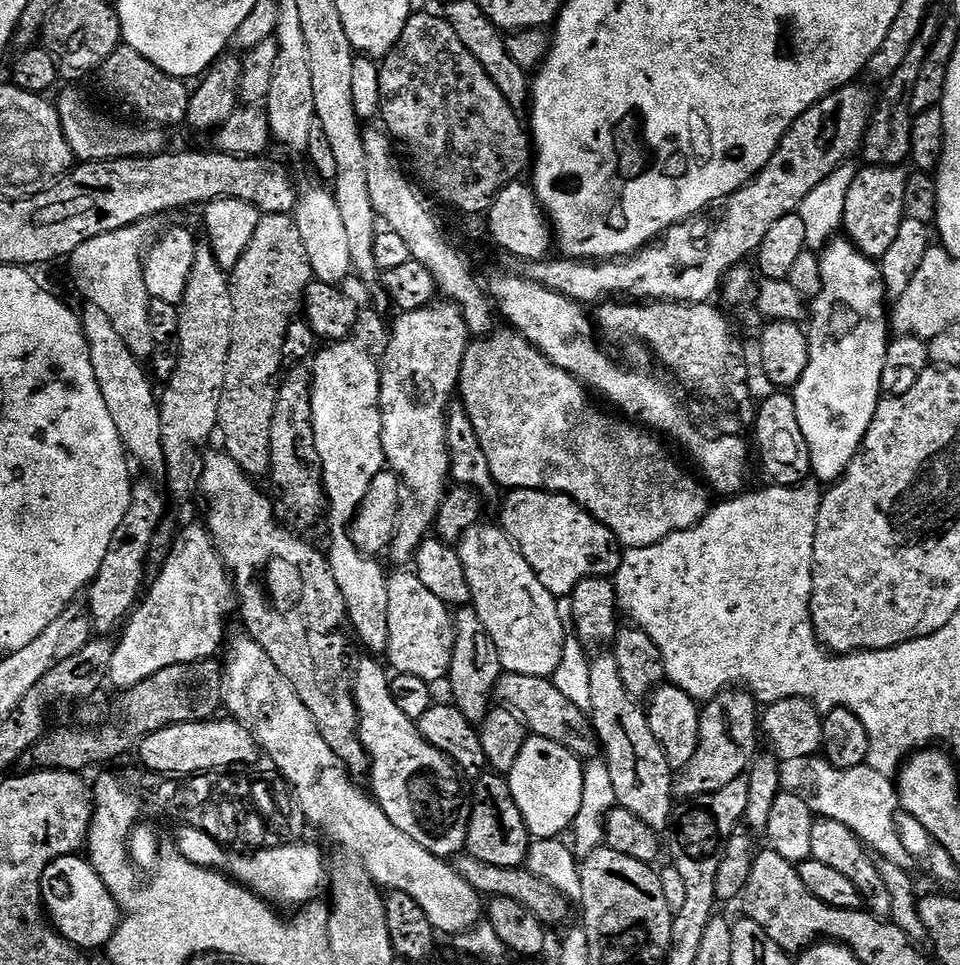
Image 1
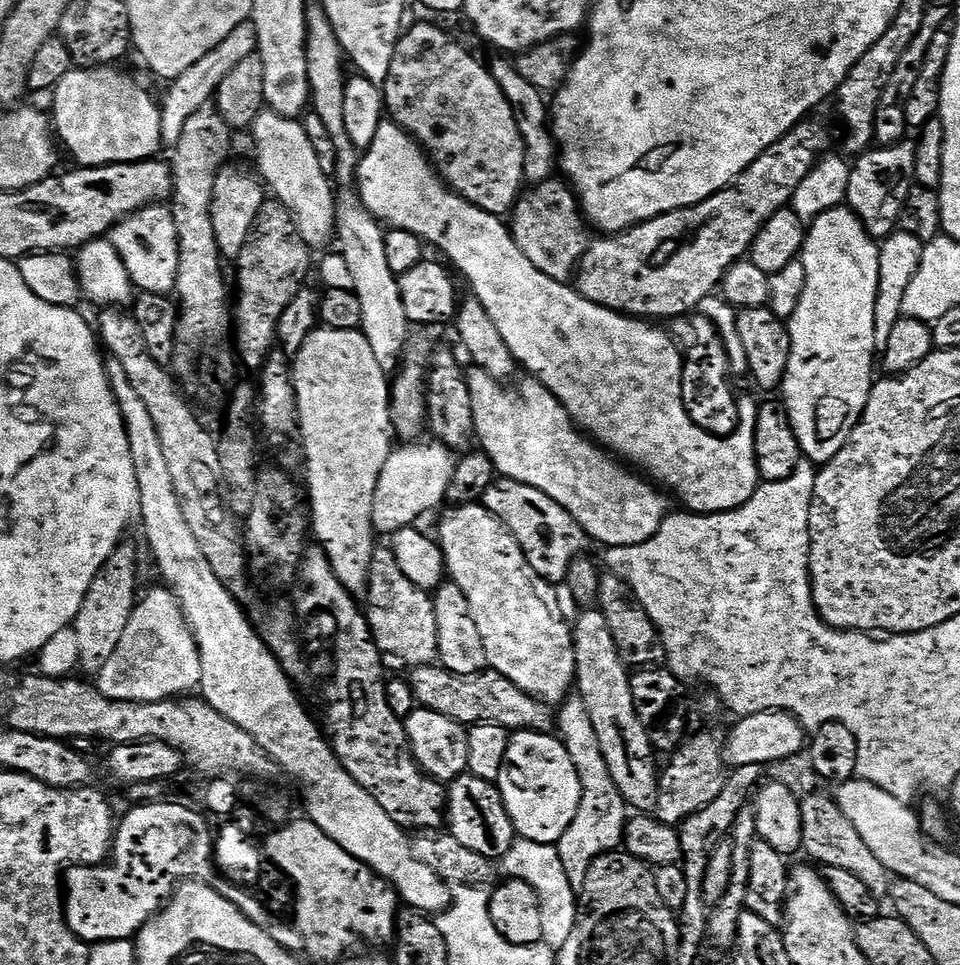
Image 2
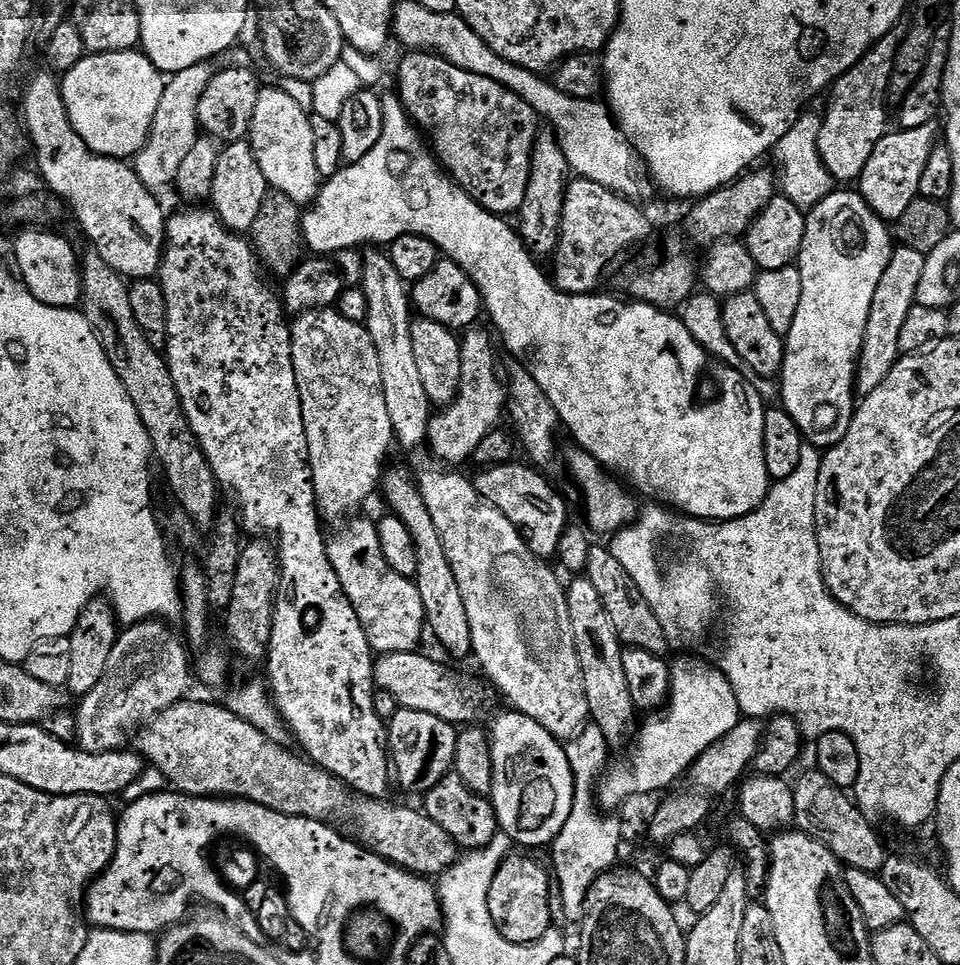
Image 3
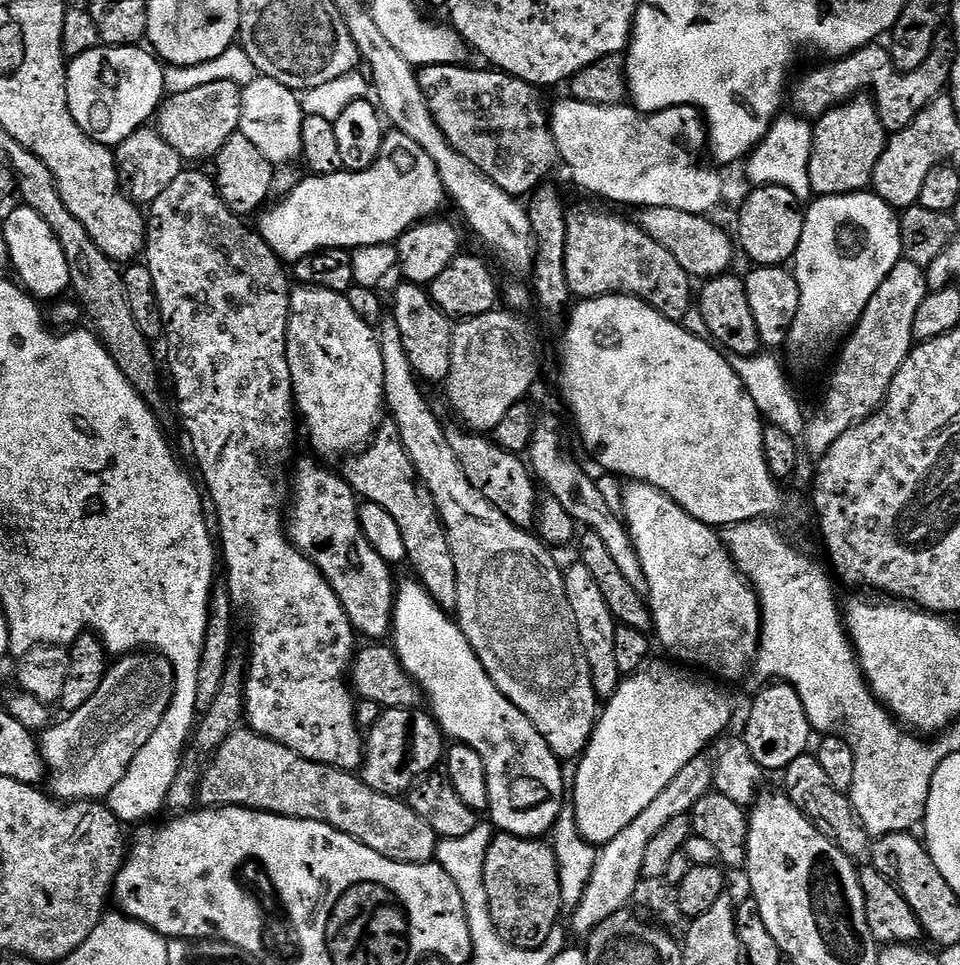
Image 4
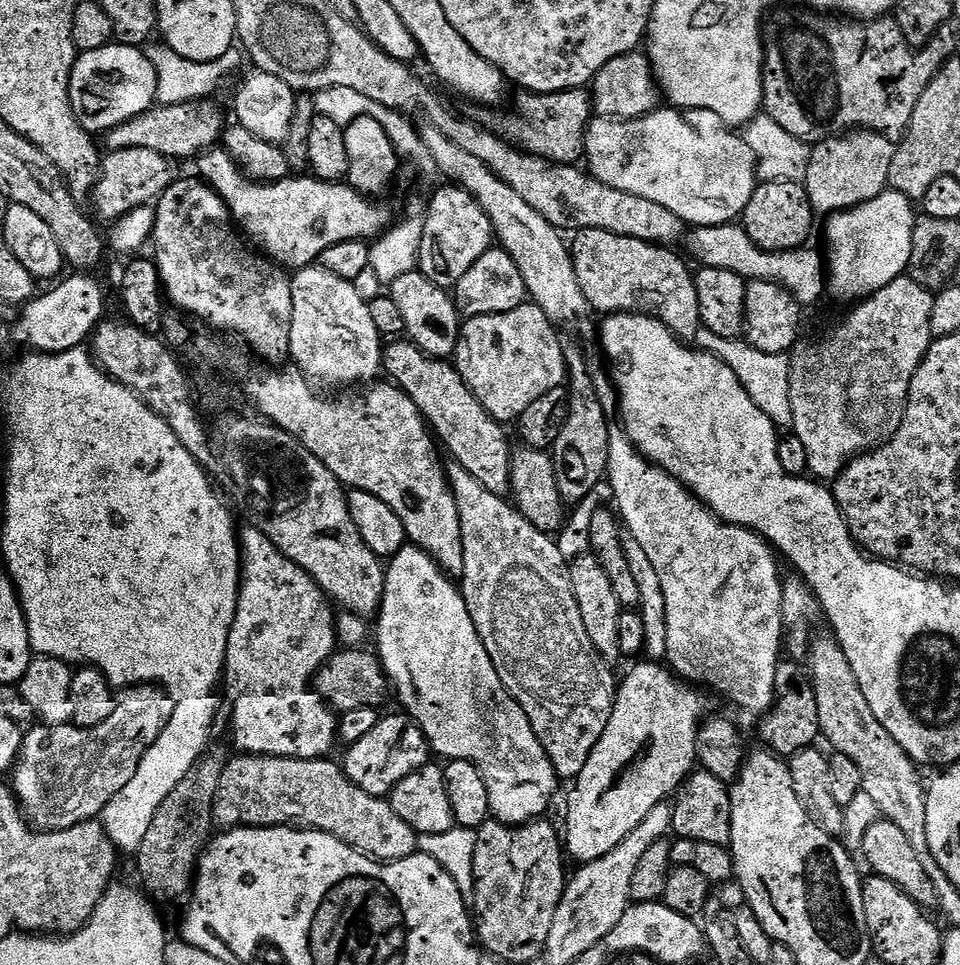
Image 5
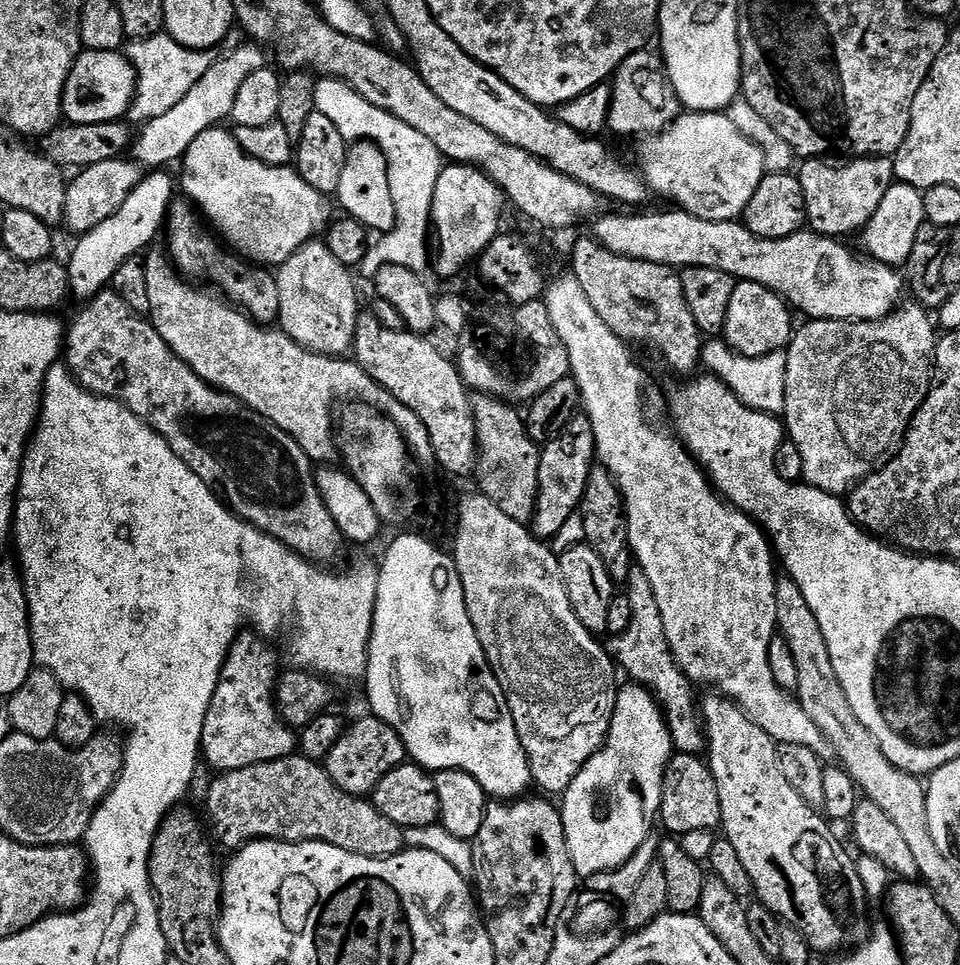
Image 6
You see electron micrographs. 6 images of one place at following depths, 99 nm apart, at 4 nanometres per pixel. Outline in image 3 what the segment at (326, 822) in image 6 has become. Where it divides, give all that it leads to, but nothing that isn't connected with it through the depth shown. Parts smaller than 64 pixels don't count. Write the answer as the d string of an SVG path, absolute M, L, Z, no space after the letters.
M192 699L179 700L177 704L153 718L134 737L135 751L145 757L155 771L163 774L165 781L175 791L186 796L249 800L278 814L298 818L325 822L345 820L356 827L355 835L362 841L363 847L375 852L389 864L396 864L399 868L405 868L406 871L415 872L425 878L438 878L449 866L456 863L457 844L450 838L450 834L446 834L446 830L442 830L442 826L438 826L438 822L434 822L434 818L430 818L419 807L403 808L400 804L387 804L389 801L384 798L361 796L319 764L313 764L303 755L295 756L290 750L291 747L276 744L266 738L262 730L238 718L223 703L203 704L200 700Z

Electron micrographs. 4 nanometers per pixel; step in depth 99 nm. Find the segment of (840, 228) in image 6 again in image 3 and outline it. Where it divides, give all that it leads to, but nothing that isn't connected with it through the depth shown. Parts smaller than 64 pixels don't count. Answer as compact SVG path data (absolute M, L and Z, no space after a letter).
M904 22L891 28L873 48L866 50L866 54L858 58L858 62L854 62L854 66L850 66L850 70L846 70L846 74L842 74L833 82L827 93L828 109L822 112L821 132L818 134L816 146L826 170L841 185L851 185L848 184L851 180L852 183L859 181L862 170L866 170L866 161L870 158L870 154L874 154L874 146L878 146L878 142L889 131L888 112L884 107L890 104L888 95L890 74L894 74L894 58L898 58L898 46L903 42L908 29L909 25Z

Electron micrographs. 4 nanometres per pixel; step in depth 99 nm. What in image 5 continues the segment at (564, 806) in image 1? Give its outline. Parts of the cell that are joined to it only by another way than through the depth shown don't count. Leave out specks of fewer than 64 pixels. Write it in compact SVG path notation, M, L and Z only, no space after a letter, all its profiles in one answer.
M405 546L387 561L384 573L384 596L380 599L380 610L375 617L376 623L376 645L374 651L380 658L380 665L384 668L385 677L396 692L400 695L400 700L404 703L403 711L411 719L416 721L416 727L420 729L429 749L440 756L444 756L445 761L465 760L470 762L482 774L482 782L486 782L486 794L490 794L490 813L495 819L503 824L526 824L530 820L543 817L553 805L553 796L558 791L558 777L552 769L552 764L548 761L548 756L544 753L524 711L518 706L508 691L502 686L498 678L498 670L494 670L494 662L490 662L490 654L486 654L486 646L482 646L478 630L470 618L470 610L466 610L464 594L455 583L450 581L449 573L442 571L424 551L415 546Z

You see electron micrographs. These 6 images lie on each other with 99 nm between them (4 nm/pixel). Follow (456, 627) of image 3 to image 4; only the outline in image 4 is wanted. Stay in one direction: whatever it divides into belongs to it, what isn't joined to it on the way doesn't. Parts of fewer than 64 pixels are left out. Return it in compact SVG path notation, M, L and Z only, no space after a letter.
M391 422L381 423L367 448L347 457L343 461L344 481L352 488L361 501L377 504L398 522L402 530L402 542L406 542L407 563L412 564L415 579L434 598L434 602L445 612L455 613L458 602L458 570L454 570L454 554L450 550L440 511L426 486L418 478L402 446L398 426Z

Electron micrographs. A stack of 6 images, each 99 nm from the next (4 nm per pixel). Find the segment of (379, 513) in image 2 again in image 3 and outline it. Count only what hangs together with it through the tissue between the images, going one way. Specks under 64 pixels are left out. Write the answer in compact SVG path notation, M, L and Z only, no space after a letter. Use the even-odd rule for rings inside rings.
M473 326L463 333L462 382L454 402L433 415L428 427L426 448L437 456L444 466L464 466L472 460L482 438L490 434L501 423L506 412L506 384L502 379L502 364L496 361L496 344L491 331L483 332L480 326ZM489 332L489 333L488 333ZM492 336L493 340L492 341ZM496 343L496 344L495 344Z

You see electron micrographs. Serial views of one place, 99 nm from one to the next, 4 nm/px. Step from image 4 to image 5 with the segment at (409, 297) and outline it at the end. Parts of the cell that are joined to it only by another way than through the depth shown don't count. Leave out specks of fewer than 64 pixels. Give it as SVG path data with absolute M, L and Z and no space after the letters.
M417 270L397 276L390 285L390 295L402 313L404 336L411 343L417 344L425 354L438 360L455 357L456 347L460 341L462 317L456 309L456 301L450 295L449 289L434 286L430 278L426 278Z

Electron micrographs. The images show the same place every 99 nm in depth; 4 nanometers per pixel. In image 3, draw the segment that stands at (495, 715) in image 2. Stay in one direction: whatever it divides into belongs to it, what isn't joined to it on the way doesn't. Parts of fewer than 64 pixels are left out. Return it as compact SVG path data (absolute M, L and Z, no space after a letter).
M417 650L380 656L374 670L377 689L392 694L399 707L422 710L422 714L434 714L434 718L442 718L442 722L457 726L472 726L480 722L492 704L493 689L483 679L471 680L468 676L459 676L446 665L439 664L422 653L423 651Z

